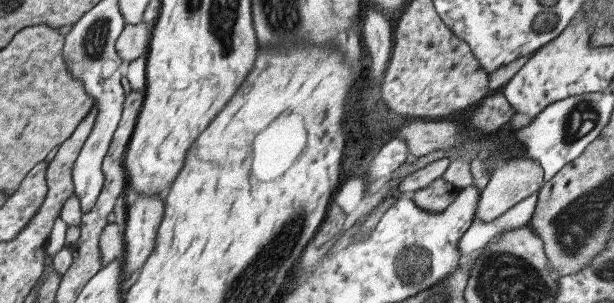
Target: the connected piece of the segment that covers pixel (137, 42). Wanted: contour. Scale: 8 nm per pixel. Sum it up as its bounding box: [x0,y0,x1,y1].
[115,21,152,63]

